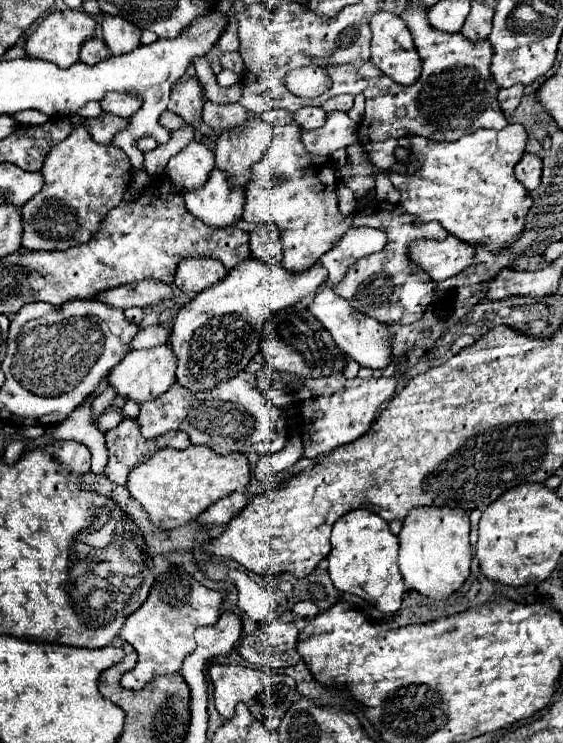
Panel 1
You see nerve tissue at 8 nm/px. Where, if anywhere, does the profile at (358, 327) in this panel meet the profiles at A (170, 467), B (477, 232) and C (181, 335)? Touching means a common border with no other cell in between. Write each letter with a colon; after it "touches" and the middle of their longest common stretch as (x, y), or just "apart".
A: apart
B: apart
C: touches (317, 290)

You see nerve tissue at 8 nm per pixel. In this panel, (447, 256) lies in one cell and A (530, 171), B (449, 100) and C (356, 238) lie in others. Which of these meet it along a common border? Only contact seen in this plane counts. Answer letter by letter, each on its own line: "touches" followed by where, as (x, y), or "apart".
A: apart
B: apart
C: apart

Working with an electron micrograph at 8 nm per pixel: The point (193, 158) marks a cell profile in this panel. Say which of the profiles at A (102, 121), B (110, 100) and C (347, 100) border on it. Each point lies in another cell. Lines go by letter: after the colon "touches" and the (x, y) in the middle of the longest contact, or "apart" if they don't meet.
A: apart
B: apart
C: apart

